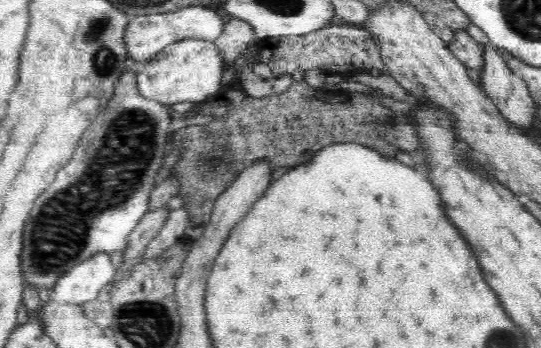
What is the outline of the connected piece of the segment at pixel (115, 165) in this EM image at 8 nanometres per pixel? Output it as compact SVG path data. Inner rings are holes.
M123 72L119 81L115 83L107 107L93 120L89 131L80 139L81 143L67 167L63 167L57 173L55 183L51 183L35 201L31 214L24 223L20 255L25 286L39 289L44 294L45 290L53 289L59 277L93 254L124 251L131 230L147 213L150 193L154 189L153 177L170 149L166 137L169 135L171 119L175 114L165 104L143 97L138 88L137 77L137 72Z

